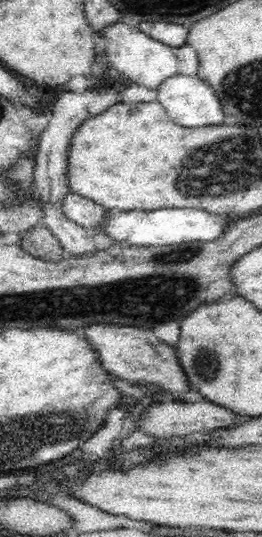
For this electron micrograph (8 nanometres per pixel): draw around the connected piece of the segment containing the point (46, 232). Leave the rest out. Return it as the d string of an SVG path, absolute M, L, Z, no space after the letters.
M43 223L35 224L31 229L27 229L25 237L21 237L21 240L19 245L33 256L56 260L64 252L58 239Z

